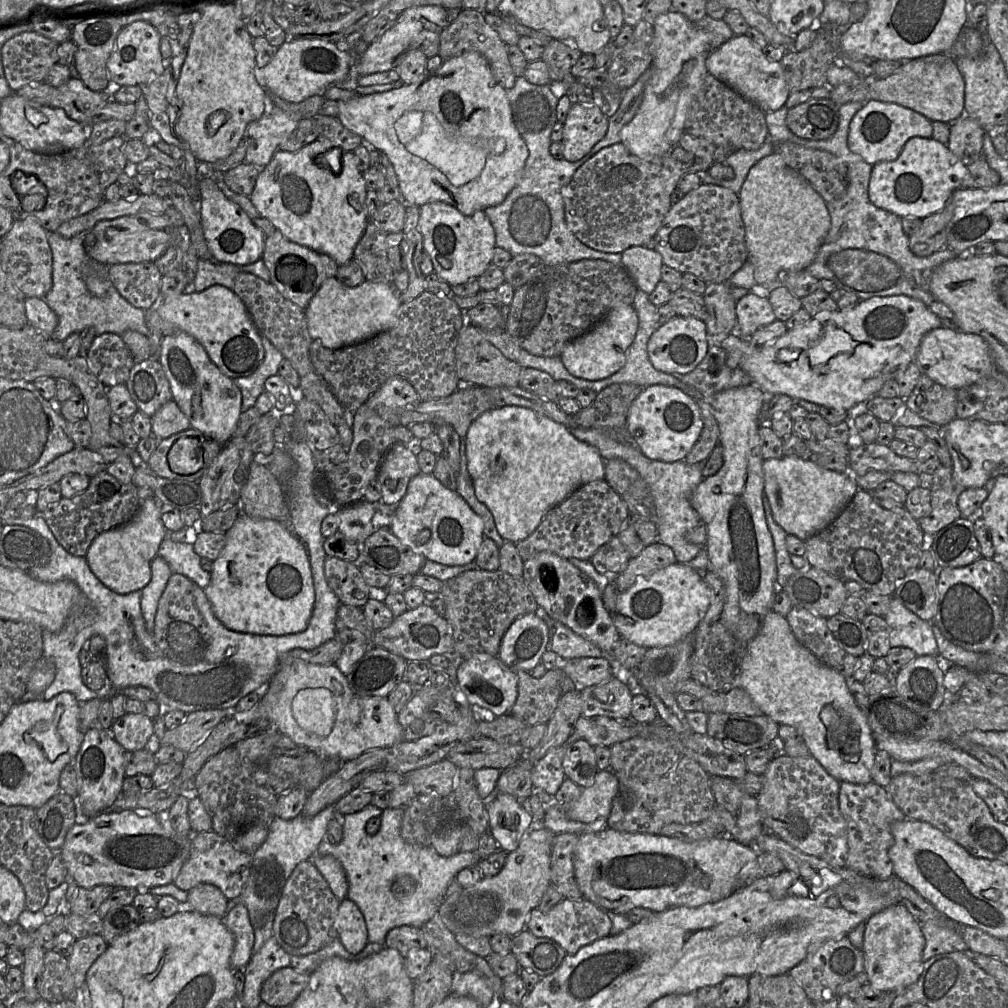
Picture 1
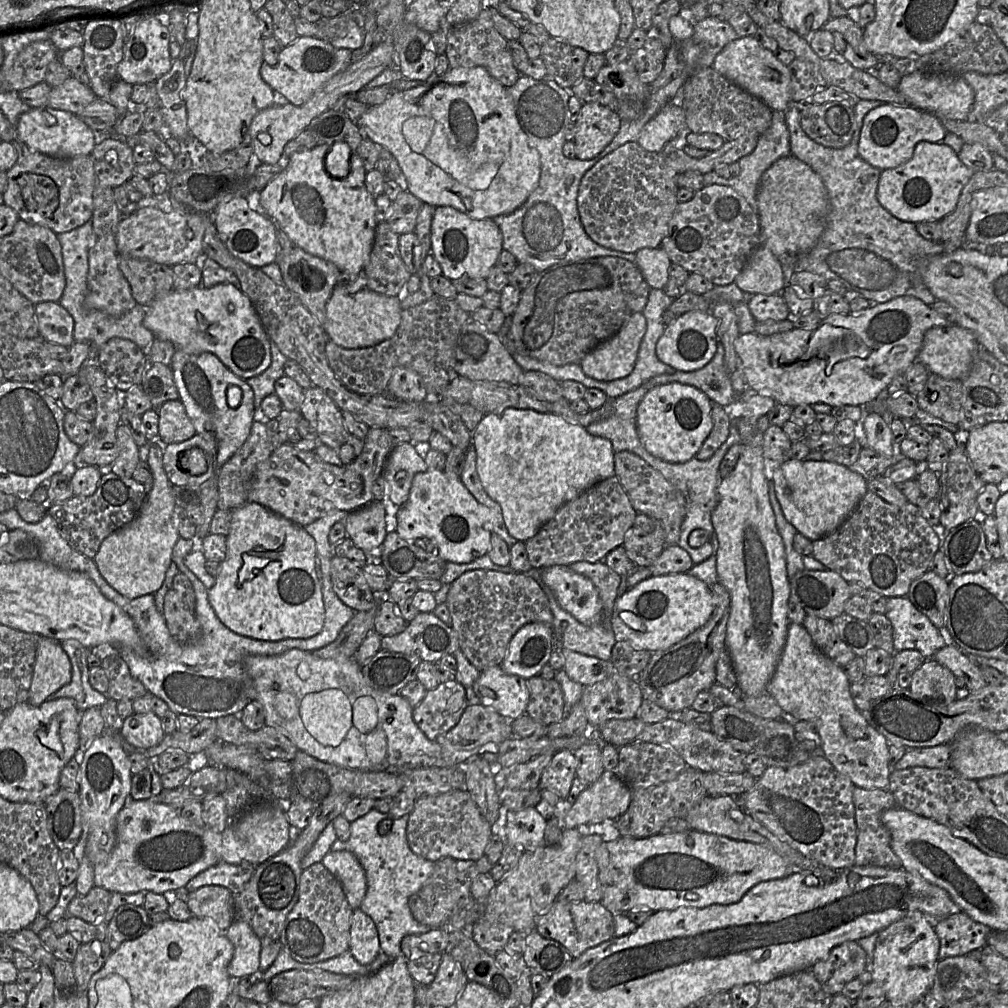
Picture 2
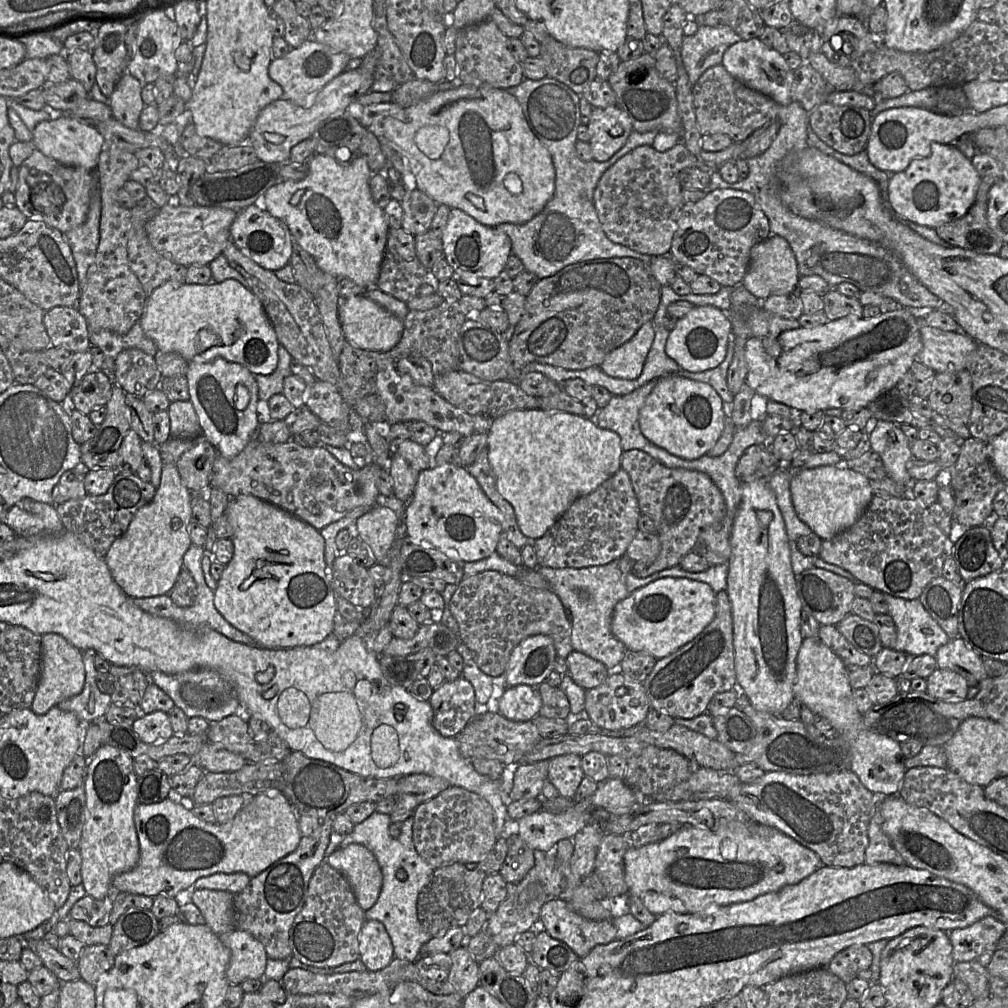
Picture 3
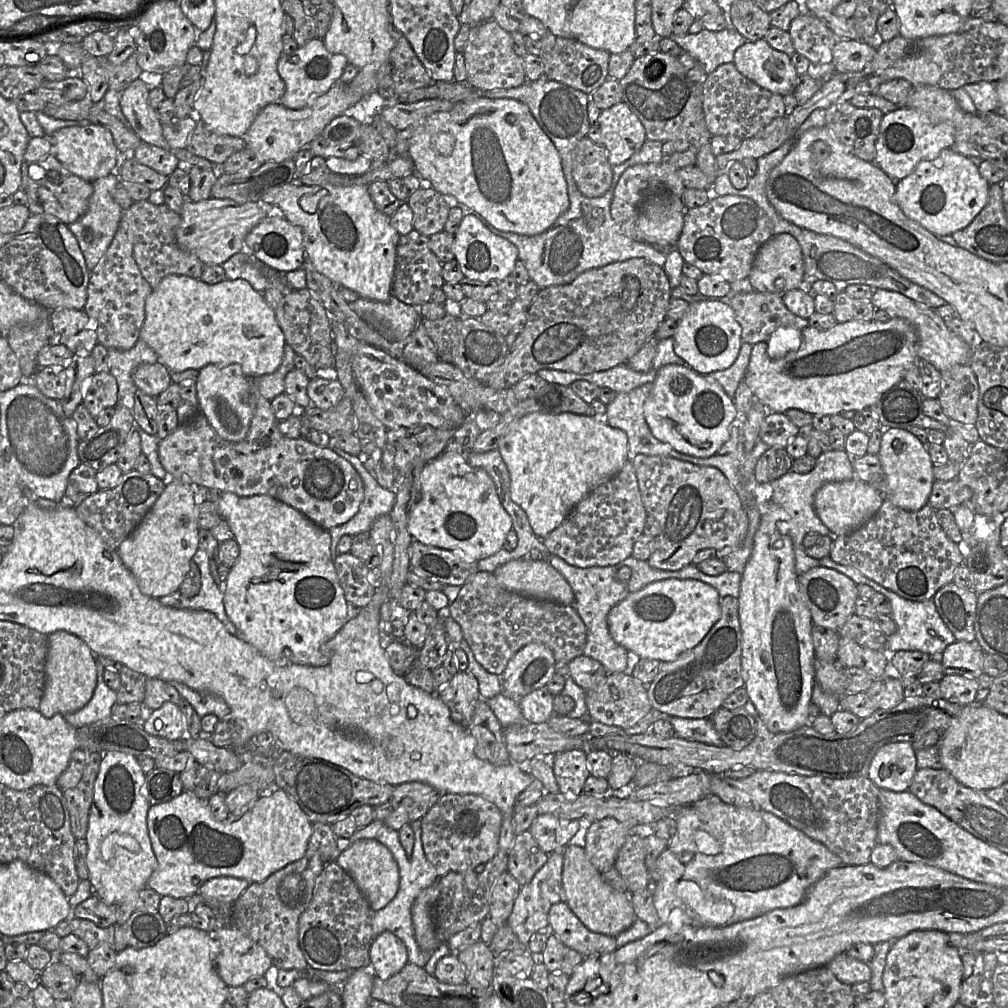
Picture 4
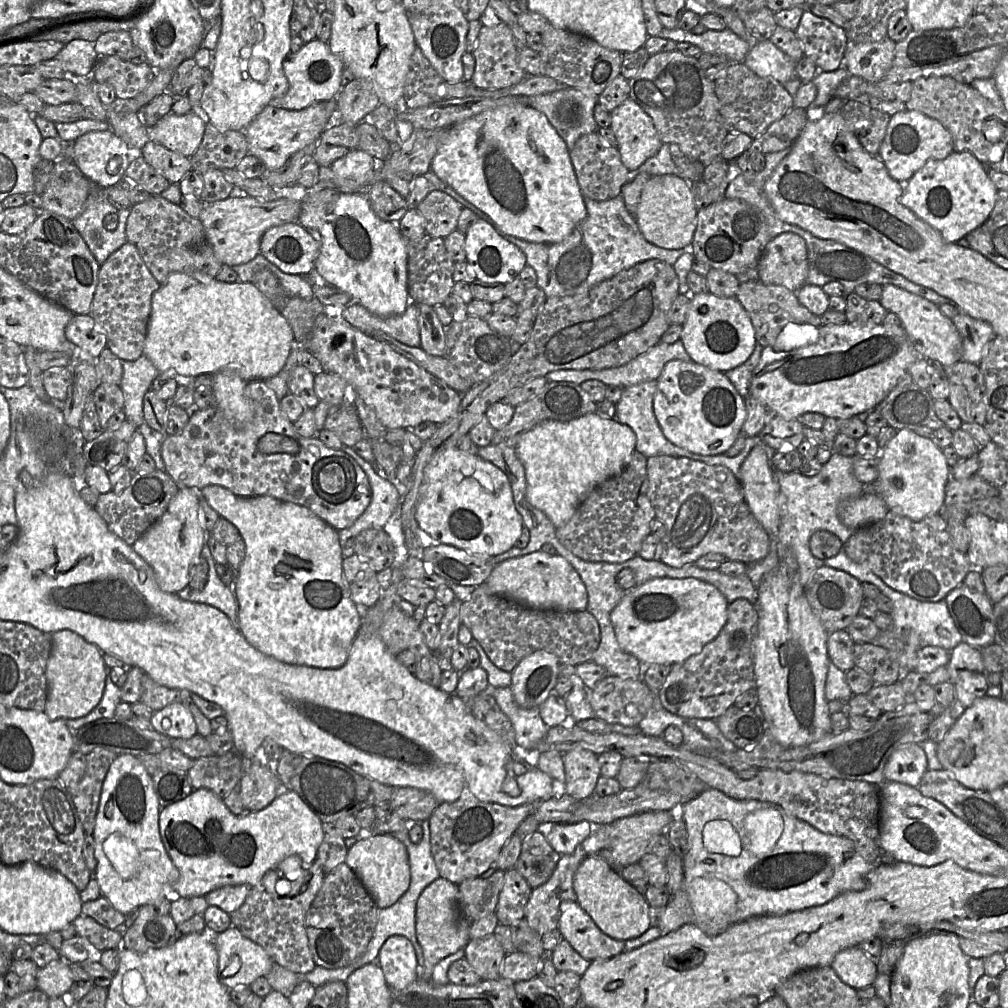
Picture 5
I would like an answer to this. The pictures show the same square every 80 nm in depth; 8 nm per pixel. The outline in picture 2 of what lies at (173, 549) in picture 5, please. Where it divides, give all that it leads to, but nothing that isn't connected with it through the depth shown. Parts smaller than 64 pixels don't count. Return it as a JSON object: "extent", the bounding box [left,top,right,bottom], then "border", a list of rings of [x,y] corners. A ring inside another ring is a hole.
{"extent":[93,438,180,598],"border":[[[159,438],[148,443],[146,463],[151,468],[154,485],[138,514],[129,524],[105,538],[93,558],[108,585],[128,598],[153,595],[161,587],[172,563],[173,549],[180,538],[174,520],[176,505],[172,494],[173,484],[168,479],[162,462],[163,444]]]}

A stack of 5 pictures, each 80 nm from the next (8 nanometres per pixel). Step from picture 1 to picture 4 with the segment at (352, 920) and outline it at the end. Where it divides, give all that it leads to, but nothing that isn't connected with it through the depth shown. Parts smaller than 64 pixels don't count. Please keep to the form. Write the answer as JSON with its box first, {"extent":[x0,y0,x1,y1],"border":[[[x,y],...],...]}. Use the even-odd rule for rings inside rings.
{"extent":[369,931,408,980],"border":[[[390,931],[379,934],[369,947],[369,964],[376,976],[385,980],[397,974],[408,963],[404,943]]]}

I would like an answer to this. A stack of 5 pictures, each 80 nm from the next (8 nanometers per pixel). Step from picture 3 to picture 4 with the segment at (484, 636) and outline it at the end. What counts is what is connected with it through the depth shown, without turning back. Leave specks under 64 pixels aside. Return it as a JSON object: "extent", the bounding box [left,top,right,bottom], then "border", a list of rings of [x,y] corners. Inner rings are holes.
{"extent":[448,571,587,675],"border":[[[478,571],[460,587],[456,599],[449,603],[448,611],[461,627],[463,639],[468,643],[475,660],[488,672],[501,675],[509,660],[525,645],[533,642],[548,647],[556,661],[570,662],[584,654],[587,632],[586,626],[571,605],[528,597],[503,587],[493,573]]]}

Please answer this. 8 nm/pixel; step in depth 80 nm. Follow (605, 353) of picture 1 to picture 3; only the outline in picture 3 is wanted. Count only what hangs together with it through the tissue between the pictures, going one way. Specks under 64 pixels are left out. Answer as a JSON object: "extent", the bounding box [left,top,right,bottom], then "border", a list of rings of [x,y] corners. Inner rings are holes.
{"extent":[599,322,654,377],"border":[[[646,322],[630,340],[608,353],[599,367],[612,377],[638,377],[653,343],[654,334],[652,322]]]}

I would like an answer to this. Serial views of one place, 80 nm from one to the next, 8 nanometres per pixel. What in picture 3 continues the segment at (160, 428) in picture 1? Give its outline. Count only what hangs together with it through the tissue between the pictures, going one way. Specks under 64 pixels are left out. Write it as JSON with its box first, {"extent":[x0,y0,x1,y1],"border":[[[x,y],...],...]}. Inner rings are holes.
{"extent":[167,401,201,438],"border":[[[173,401],[167,409],[170,417],[171,438],[197,438],[201,427],[190,401]]]}

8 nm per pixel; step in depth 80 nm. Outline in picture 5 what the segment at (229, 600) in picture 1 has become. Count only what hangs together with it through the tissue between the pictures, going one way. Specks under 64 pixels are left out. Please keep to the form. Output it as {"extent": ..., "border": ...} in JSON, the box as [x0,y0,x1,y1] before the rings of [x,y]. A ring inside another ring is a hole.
{"extent":[200,485,361,669],"border":[[[209,485],[202,488],[200,490],[200,495],[201,498],[208,501],[211,507],[216,510],[221,517],[227,519],[236,526],[241,538],[245,542],[246,555],[243,563],[238,569],[238,577],[234,583],[234,596],[237,602],[238,630],[245,640],[262,654],[280,662],[323,669],[337,669],[342,667],[347,661],[352,642],[357,635],[361,617],[356,609],[356,604],[351,600],[349,588],[343,574],[343,556],[338,538],[338,530],[327,524],[306,507],[282,501],[271,496],[241,497],[218,485]]]}

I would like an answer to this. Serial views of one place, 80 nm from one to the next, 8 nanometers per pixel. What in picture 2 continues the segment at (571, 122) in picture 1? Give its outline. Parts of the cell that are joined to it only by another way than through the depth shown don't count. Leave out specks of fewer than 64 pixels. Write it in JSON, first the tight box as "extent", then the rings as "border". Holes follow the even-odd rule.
{"extent":[575,103,619,160],"border":[[[584,103],[575,114],[575,157],[590,160],[597,157],[618,133],[619,114],[598,103]]]}

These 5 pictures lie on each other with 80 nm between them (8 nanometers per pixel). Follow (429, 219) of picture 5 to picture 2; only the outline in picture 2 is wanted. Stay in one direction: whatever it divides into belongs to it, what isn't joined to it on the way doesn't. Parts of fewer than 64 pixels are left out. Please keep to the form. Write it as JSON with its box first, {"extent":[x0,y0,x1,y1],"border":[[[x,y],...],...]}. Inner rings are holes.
{"extent":[382,191,423,234],"border":[[[403,191],[392,202],[386,213],[382,214],[384,221],[396,234],[412,233],[423,203],[408,191]]]}

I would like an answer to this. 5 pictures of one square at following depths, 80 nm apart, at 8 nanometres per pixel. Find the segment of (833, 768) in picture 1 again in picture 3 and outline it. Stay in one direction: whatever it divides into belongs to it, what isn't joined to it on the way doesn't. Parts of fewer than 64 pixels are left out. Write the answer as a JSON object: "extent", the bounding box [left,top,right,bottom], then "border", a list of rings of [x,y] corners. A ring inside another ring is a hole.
{"extent":[795,637,907,796],"border":[[[818,637],[804,638],[797,656],[795,700],[826,720],[836,731],[843,752],[845,768],[852,771],[873,793],[898,796],[907,768],[901,754],[900,742],[868,730],[856,706],[846,665]]]}

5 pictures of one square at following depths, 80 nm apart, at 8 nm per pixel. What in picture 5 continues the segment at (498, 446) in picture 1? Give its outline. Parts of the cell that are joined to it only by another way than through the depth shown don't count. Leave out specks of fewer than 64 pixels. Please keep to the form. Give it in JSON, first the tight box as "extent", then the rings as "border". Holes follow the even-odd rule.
{"extent":[514,413,636,528],"border":[[[596,413],[564,422],[541,421],[523,433],[514,446],[525,469],[526,498],[559,528],[593,489],[624,469],[635,445],[636,434],[629,426]]]}

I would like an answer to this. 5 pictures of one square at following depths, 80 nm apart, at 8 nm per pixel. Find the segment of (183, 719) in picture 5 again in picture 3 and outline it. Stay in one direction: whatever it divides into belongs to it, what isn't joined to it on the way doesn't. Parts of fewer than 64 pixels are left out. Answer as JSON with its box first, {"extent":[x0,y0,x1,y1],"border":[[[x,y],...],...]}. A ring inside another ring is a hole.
{"extent":[132,711,174,745],"border":[[[154,711],[136,719],[132,728],[147,744],[160,745],[174,735],[168,714],[162,711]]]}

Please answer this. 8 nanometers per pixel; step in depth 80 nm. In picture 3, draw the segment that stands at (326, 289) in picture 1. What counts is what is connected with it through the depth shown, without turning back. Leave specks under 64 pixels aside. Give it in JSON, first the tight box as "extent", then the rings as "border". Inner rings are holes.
{"extent":[338,295,403,350],"border":[[[339,295],[338,316],[346,341],[363,350],[391,350],[403,333],[403,321],[364,295],[342,298]]]}

